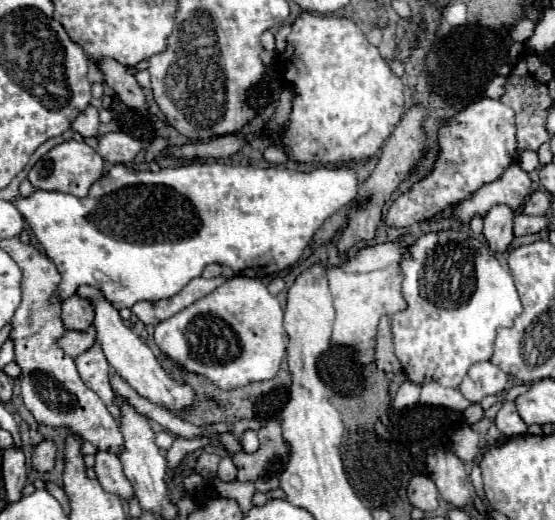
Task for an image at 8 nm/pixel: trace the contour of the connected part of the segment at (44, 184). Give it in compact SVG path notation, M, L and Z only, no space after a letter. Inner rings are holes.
M66 140L54 146L42 160L34 164L34 168L28 172L28 180L36 190L60 190L84 198L90 186L102 176L102 170L104 170L104 160L94 152L94 148L90 148L84 142Z

